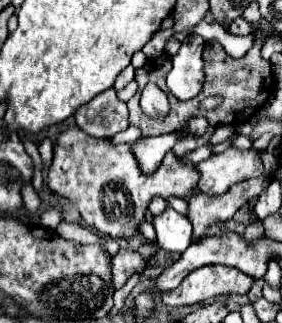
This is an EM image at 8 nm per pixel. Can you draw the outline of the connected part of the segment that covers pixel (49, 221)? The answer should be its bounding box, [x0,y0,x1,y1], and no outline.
[41,210,61,230]

